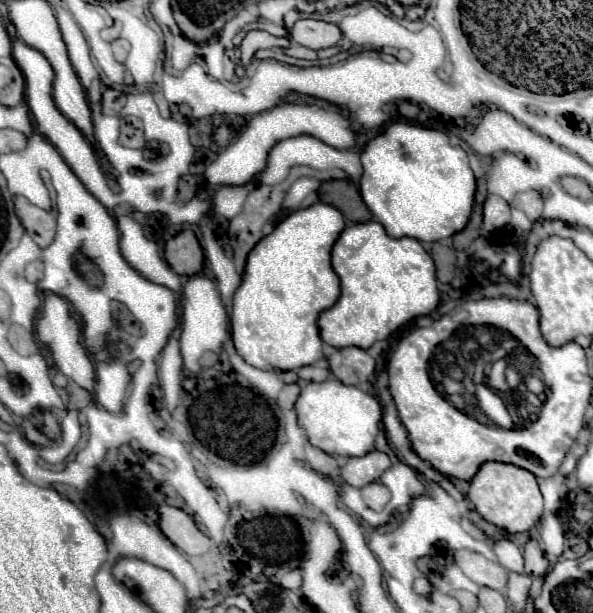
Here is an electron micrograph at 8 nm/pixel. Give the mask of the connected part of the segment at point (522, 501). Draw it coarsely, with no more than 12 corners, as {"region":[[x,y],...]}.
{"region":[[483,463],[467,495],[509,535],[543,515],[535,475]]}

